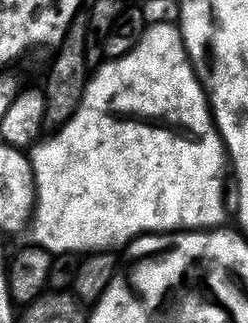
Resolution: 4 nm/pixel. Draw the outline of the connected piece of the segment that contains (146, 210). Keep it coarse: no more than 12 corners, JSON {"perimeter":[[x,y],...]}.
{"perimeter":[[174,21],[30,151],[34,245],[211,232],[229,159]]}

